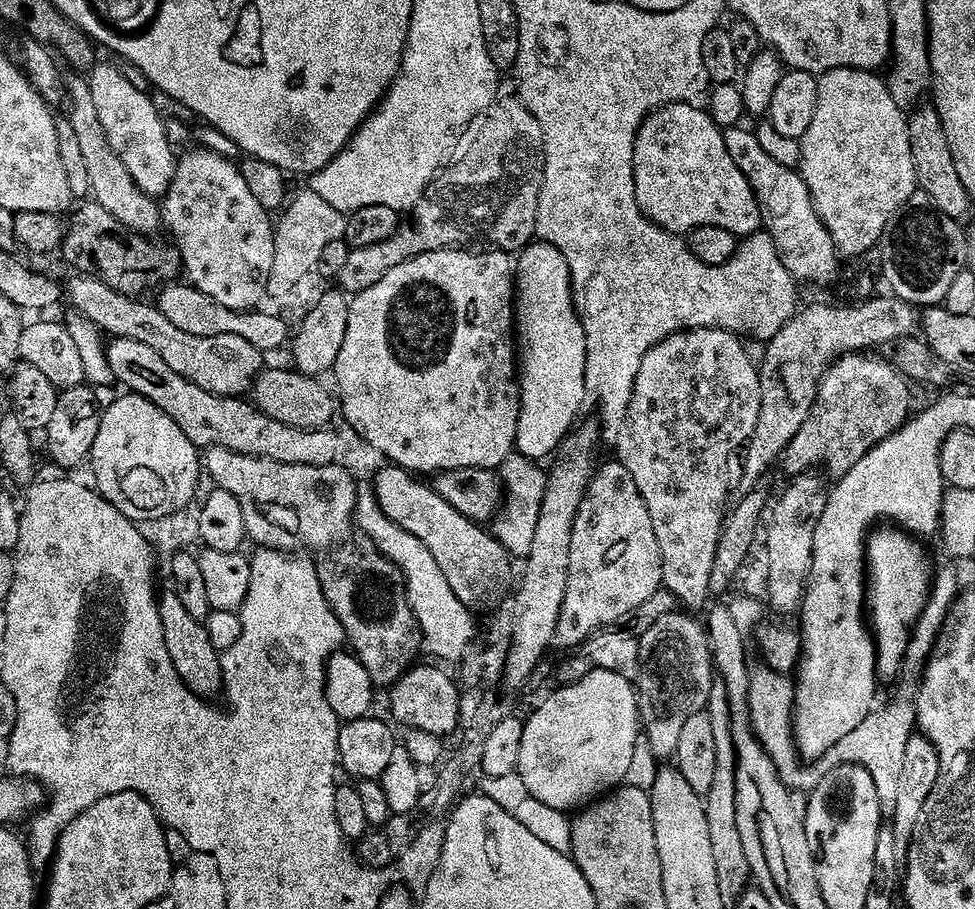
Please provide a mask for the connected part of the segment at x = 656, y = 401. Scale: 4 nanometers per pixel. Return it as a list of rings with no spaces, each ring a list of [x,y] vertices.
[[[720,328],[688,329],[656,343],[644,355],[616,436],[615,459],[630,470],[638,494],[642,494],[646,510],[650,510],[650,522],[654,522],[654,538],[658,538],[662,558],[663,587],[674,596],[677,605],[688,610],[703,609],[709,603],[712,571],[726,515],[724,496],[742,477],[747,443],[761,414],[759,367],[743,344],[741,337]]]

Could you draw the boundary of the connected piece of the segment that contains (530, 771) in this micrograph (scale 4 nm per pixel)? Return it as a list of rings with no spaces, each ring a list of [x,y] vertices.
[[[592,672],[580,681],[557,687],[557,692],[532,717],[527,717],[518,771],[531,799],[572,814],[624,784],[626,770],[630,770],[630,761],[634,759],[634,746],[642,738],[640,701],[637,689],[632,687],[633,681],[616,673]]]

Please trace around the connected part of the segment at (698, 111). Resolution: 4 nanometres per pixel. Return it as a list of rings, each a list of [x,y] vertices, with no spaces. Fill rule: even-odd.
[[[681,102],[679,104],[665,103],[663,106],[655,109],[640,125],[639,132],[636,135],[636,145],[634,146],[634,160],[632,170],[634,172],[634,182],[636,183],[636,201],[638,206],[644,211],[644,215],[649,220],[653,220],[659,228],[665,228],[667,232],[677,234],[687,234],[694,228],[702,226],[714,226],[727,232],[731,232],[737,238],[752,236],[755,232],[761,231],[762,221],[760,218],[760,207],[756,201],[754,190],[750,182],[746,182],[746,174],[738,166],[734,166],[734,158],[730,158],[730,150],[726,150],[724,145],[724,134],[722,129],[712,121],[703,107],[695,108],[697,105],[692,102]]]

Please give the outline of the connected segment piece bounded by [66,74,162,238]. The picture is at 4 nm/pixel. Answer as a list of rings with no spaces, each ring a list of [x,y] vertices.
[[[76,74],[66,84],[66,118],[74,126],[74,135],[78,138],[78,147],[82,150],[82,159],[86,162],[86,174],[90,178],[90,196],[109,214],[114,214],[122,226],[126,226],[138,236],[155,237],[162,228],[162,208],[153,197],[147,196],[130,178],[130,172],[122,163],[122,158],[114,154],[114,146],[106,138],[106,130],[98,118],[94,107],[94,98],[90,95],[90,86],[83,75]]]

